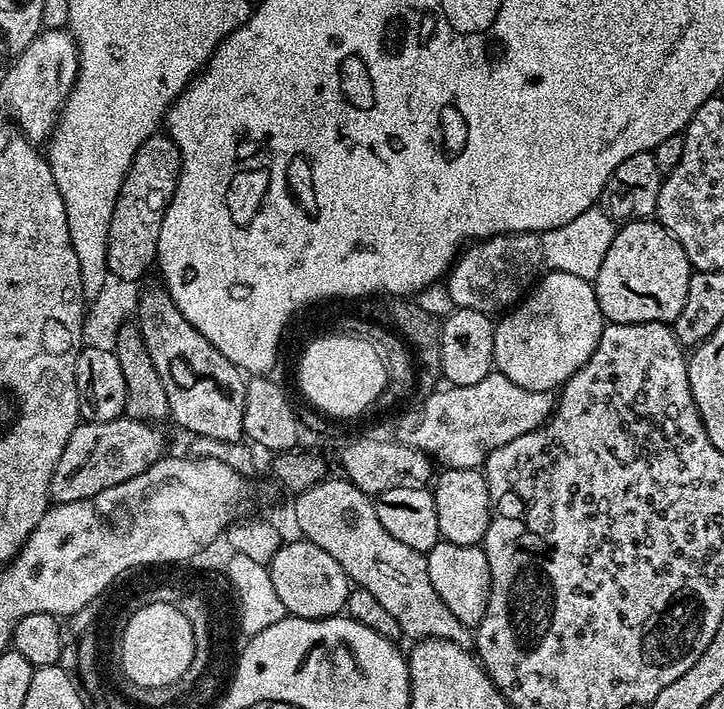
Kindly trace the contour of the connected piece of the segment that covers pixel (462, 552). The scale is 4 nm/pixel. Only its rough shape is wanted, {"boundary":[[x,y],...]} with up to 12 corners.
{"boundary":[[441,539],[430,582],[470,630],[486,618],[490,562],[480,544]]}

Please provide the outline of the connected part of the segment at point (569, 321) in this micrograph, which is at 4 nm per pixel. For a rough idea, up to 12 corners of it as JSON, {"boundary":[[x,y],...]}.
{"boundary":[[545,271],[494,324],[495,371],[552,392],[605,326],[596,289]]}

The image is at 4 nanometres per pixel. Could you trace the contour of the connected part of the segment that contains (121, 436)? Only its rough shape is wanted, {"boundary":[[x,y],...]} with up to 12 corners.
{"boundary":[[155,423],[76,425],[53,505],[94,498],[166,452]]}

